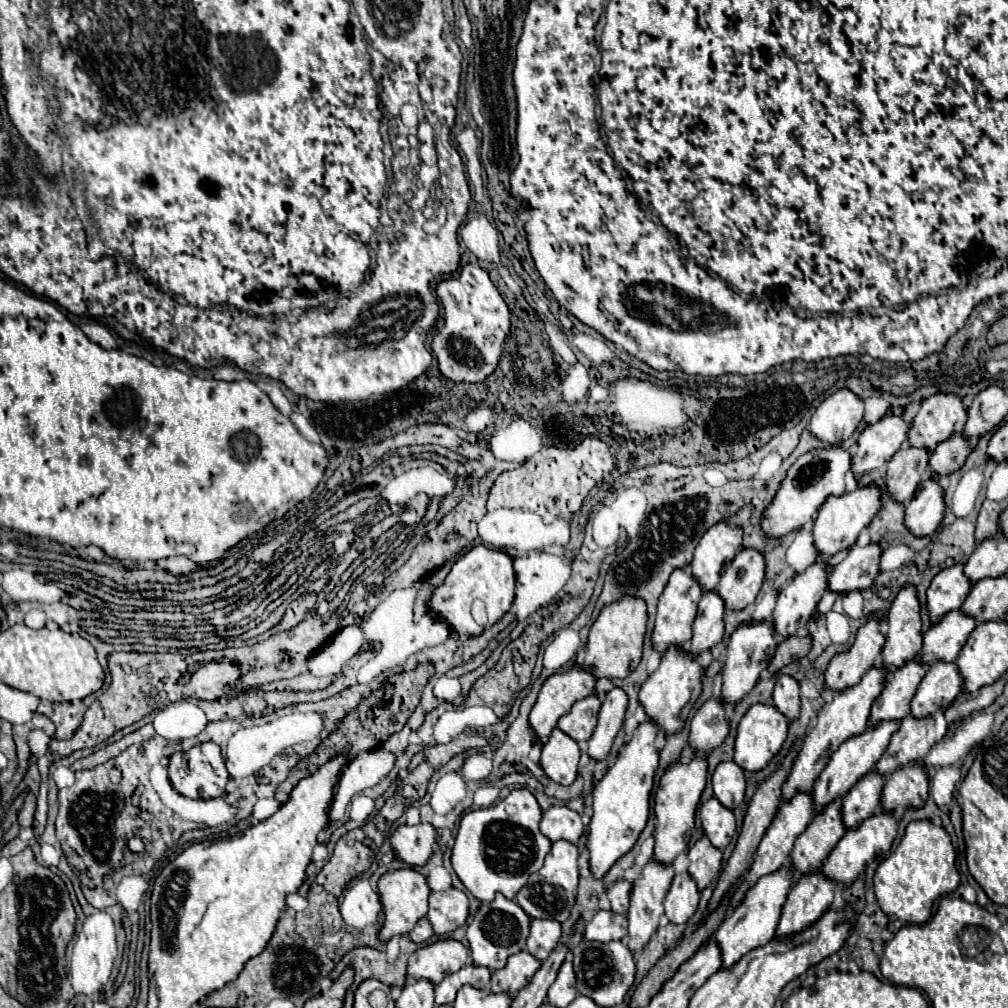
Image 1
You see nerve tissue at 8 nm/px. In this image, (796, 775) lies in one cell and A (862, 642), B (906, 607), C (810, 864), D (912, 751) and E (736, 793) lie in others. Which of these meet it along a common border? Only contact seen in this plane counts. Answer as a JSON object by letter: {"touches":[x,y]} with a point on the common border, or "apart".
{"A":{"touches":[856,683]},"B":{"touches":[882,667]},"C":"apart","D":"apart","E":"apart"}

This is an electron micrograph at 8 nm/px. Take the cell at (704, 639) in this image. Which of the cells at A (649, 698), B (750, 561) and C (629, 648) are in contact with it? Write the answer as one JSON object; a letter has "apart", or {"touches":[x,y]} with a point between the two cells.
{"A":{"touches":[692,651]},"B":{"touches":[721,598]},"C":"apart"}

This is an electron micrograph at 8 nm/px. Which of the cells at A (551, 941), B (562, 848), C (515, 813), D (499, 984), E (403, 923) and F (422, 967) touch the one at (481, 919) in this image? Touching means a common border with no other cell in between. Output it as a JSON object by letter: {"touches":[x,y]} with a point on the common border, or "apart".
{"A":{"touches":[528,933]},"B":{"touches":[522,908]},"C":{"touches":[496,895]},"D":{"touches":[507,959]},"E":"apart","F":{"touches":[469,954]}}

